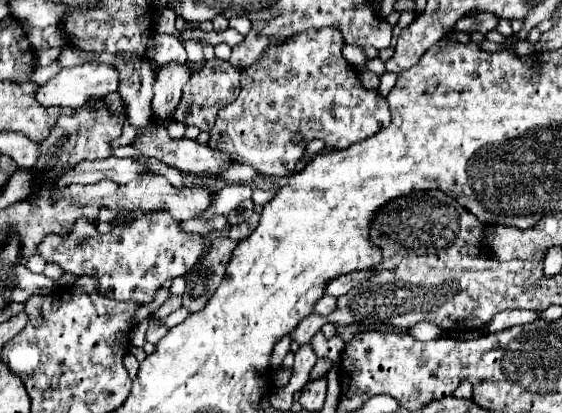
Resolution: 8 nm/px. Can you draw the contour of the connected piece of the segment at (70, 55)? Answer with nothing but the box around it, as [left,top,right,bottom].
[58,47,94,67]

